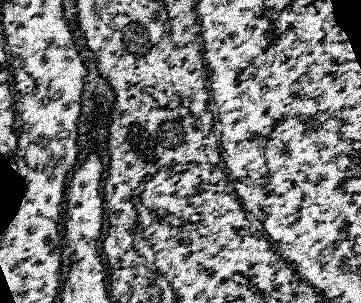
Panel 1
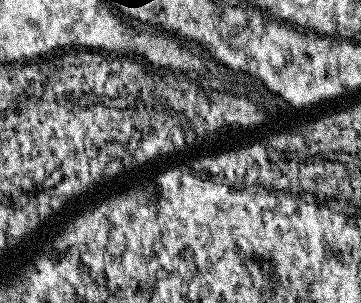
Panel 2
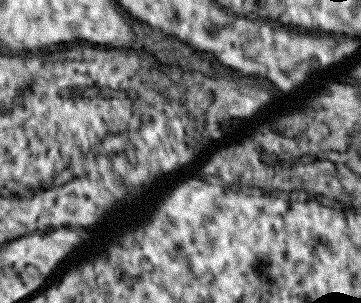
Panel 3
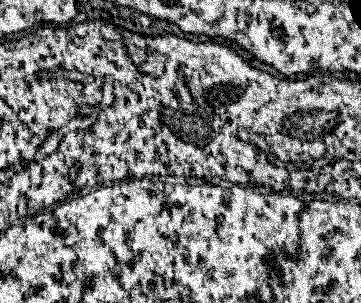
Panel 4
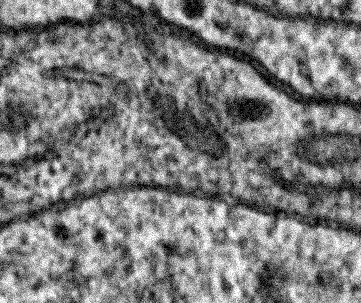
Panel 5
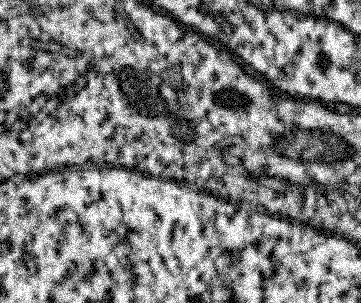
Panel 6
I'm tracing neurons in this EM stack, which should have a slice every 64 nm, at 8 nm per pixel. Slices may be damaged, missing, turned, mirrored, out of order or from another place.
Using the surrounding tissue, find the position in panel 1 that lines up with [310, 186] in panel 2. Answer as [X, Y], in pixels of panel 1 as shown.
[186, 0]

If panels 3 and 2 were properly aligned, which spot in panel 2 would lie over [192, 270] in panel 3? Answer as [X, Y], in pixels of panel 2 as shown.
[195, 263]

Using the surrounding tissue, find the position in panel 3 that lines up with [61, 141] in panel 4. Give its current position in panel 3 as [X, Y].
[93, 165]

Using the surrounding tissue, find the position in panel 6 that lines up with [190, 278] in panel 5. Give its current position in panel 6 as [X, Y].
[147, 260]

